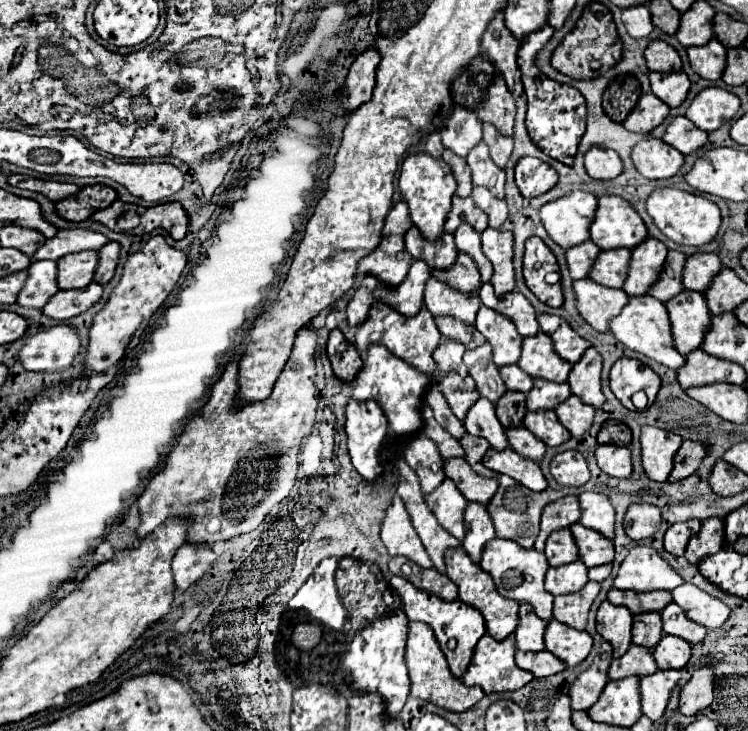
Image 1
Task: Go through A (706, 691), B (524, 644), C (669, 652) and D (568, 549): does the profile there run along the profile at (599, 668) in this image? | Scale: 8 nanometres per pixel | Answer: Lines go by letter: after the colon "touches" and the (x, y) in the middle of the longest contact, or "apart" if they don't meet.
A: apart
B: apart
C: apart
D: apart

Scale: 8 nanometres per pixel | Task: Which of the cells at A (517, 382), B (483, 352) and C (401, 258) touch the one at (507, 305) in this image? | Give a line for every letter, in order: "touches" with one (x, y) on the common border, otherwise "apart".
A: apart
B: apart
C: apart

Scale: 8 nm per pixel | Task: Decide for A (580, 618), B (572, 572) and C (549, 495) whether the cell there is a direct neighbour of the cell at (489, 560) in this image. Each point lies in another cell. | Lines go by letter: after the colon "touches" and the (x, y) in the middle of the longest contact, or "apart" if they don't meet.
A: touches (552, 606)
B: touches (544, 583)
C: touches (515, 542)

